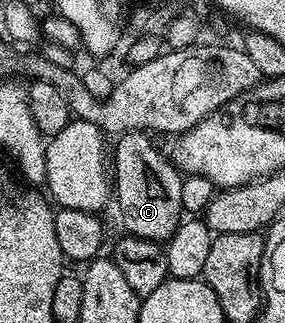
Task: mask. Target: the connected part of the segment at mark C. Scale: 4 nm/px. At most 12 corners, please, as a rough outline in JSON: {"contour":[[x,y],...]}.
{"contour":[[148,132],[122,133],[111,181],[128,236],[166,242],[183,174]]}

